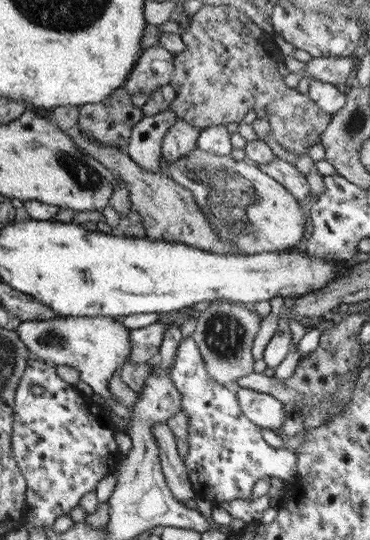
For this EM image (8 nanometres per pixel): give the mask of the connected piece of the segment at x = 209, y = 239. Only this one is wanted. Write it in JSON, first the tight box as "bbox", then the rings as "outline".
{"bbox":[65,128,239,255],"outline":[[[77,128],[65,132],[68,133],[68,137],[78,146],[78,149],[96,159],[116,180],[124,183],[124,187],[128,191],[131,208],[139,215],[141,219],[140,224],[146,232],[146,238],[155,241],[182,243],[192,248],[220,255],[239,253],[239,249],[234,247],[234,243],[222,241],[214,233],[214,230],[210,229],[206,217],[198,209],[198,205],[194,203],[190,191],[180,187],[172,179],[169,179],[168,176],[162,174],[160,170],[157,172],[142,170],[142,167],[136,166],[130,160],[123,147],[96,144],[96,142],[92,142],[86,136],[83,136]]]}

